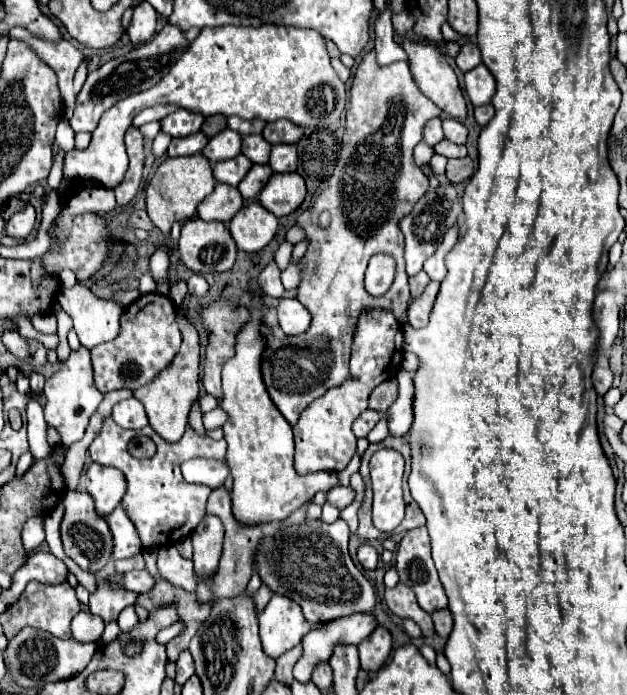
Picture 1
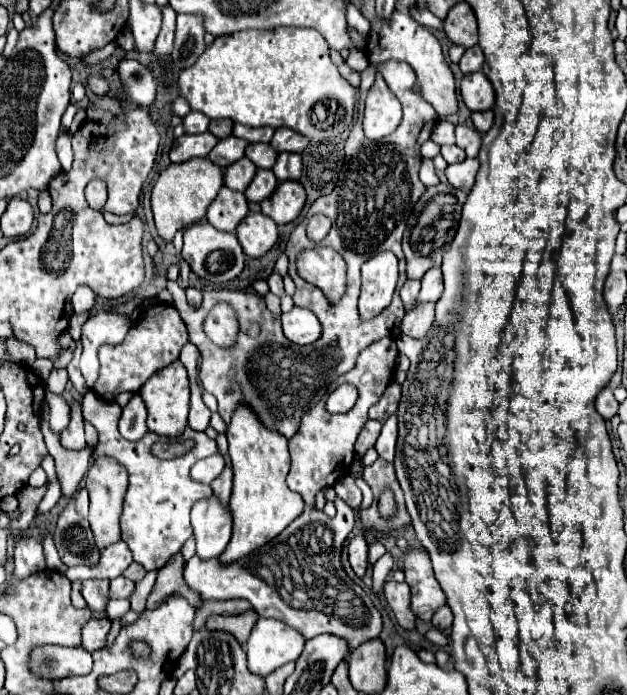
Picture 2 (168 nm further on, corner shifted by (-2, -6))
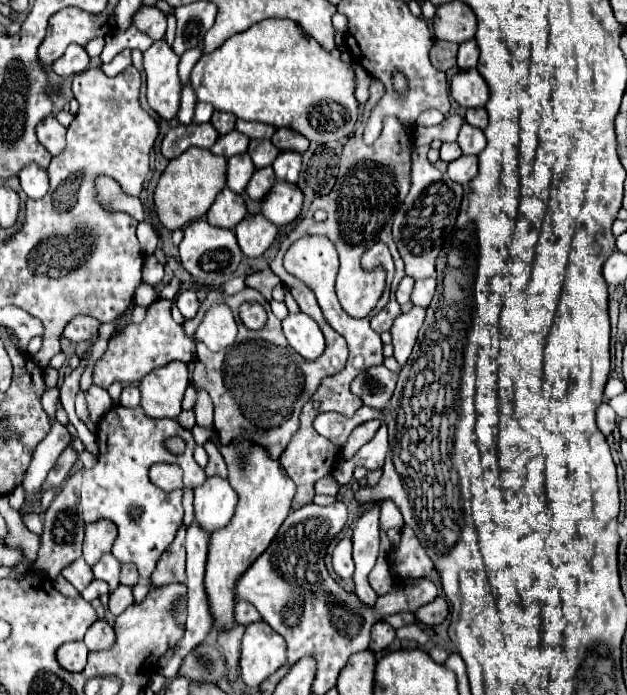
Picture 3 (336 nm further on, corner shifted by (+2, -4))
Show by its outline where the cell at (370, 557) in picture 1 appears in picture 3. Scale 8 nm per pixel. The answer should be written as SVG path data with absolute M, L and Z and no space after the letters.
M344 538L336 544L332 552L332 568L342 580L352 578L354 562L352 562L352 540L350 538Z

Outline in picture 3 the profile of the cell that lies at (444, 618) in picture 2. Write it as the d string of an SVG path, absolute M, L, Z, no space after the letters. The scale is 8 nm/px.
M438 596L436 600L420 606L420 608L414 612L414 616L416 616L418 622L422 622L422 624L426 624L426 626L438 626L438 624L442 624L442 622L446 620L446 616L448 616L448 602Z

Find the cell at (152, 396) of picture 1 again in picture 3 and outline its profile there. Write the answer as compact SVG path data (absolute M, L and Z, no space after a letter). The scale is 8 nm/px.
M182 362L166 364L140 382L142 402L146 416L150 418L178 418L182 412L182 396L188 388L188 368Z

